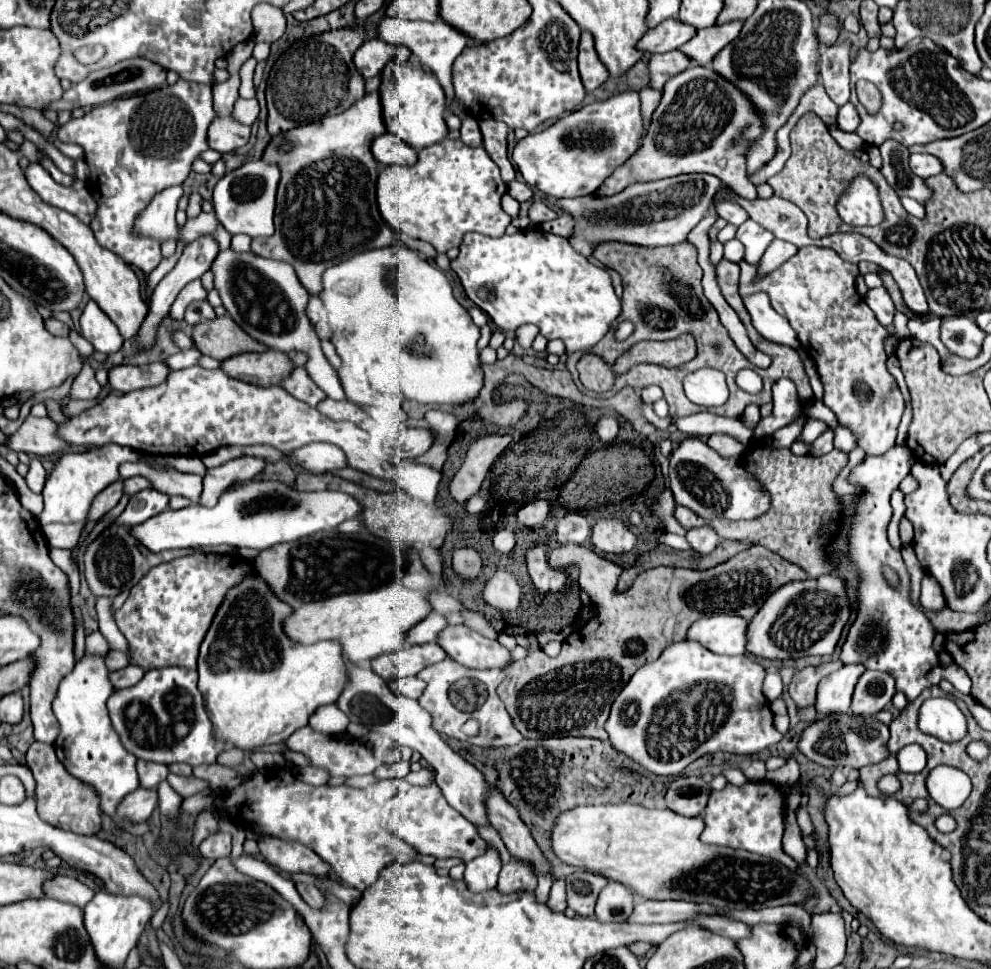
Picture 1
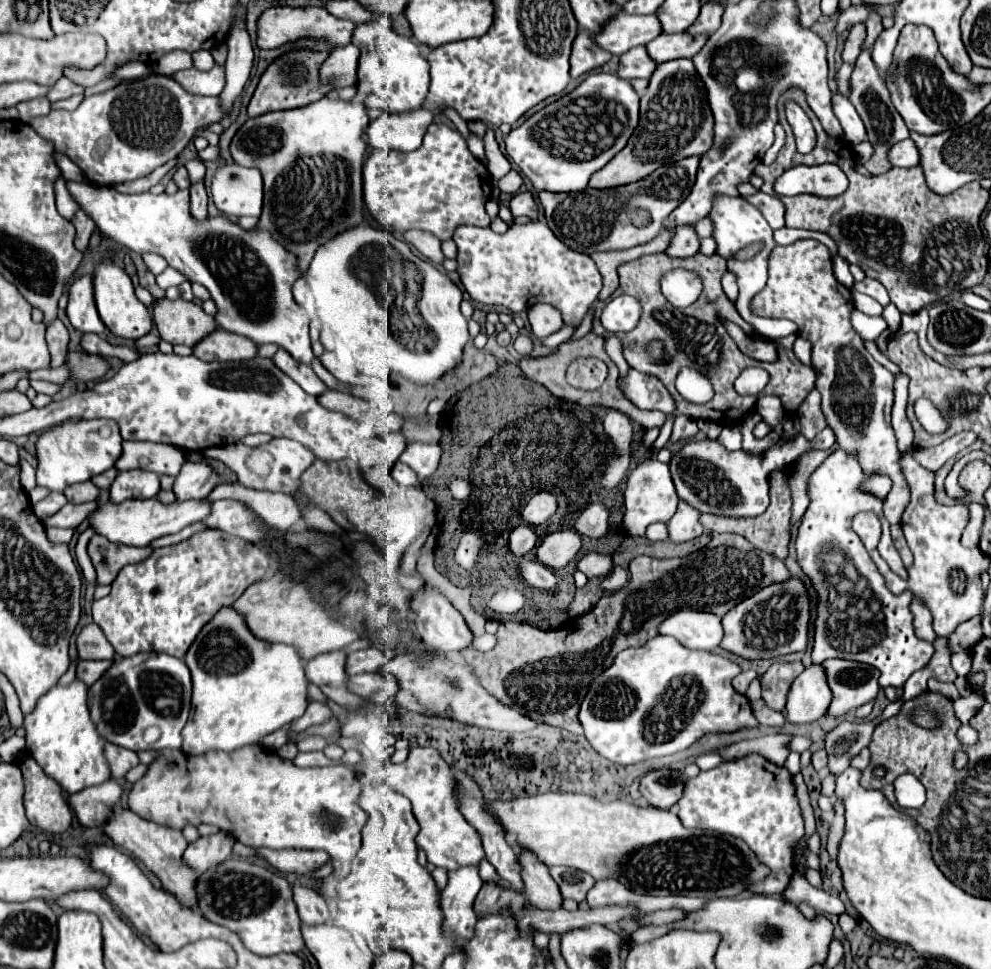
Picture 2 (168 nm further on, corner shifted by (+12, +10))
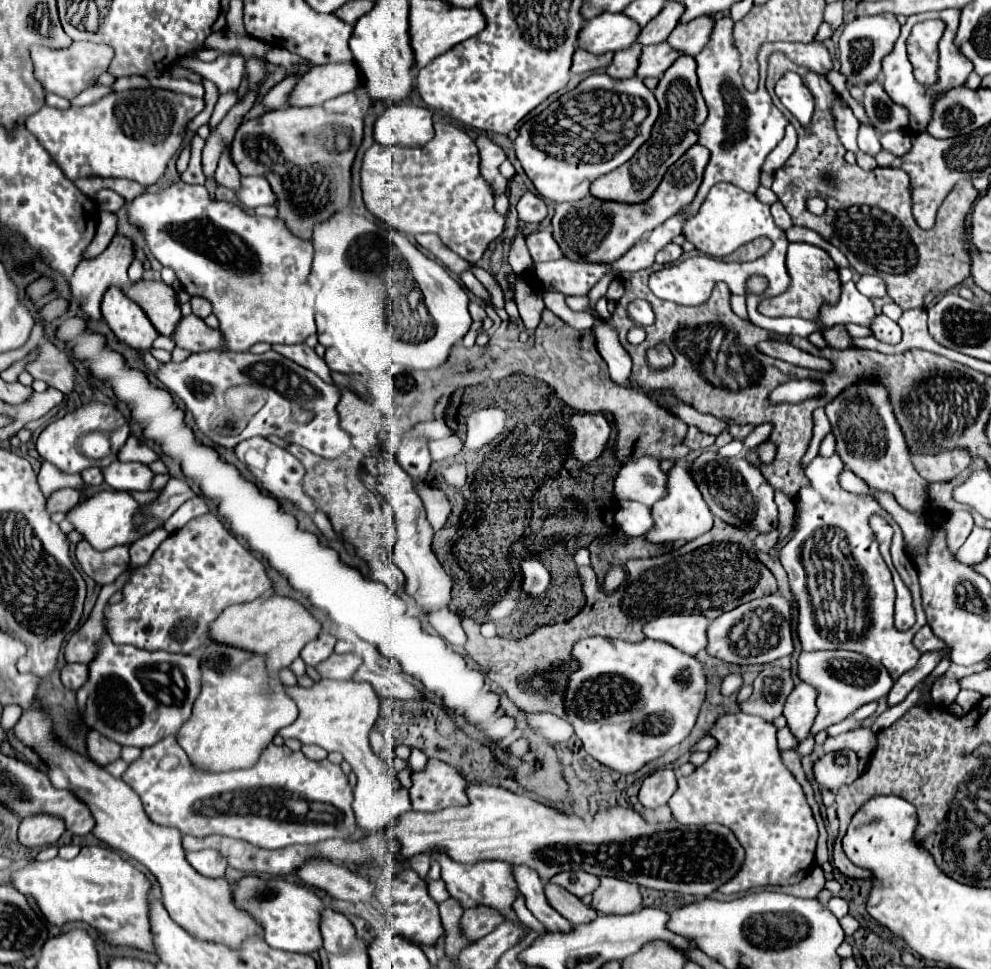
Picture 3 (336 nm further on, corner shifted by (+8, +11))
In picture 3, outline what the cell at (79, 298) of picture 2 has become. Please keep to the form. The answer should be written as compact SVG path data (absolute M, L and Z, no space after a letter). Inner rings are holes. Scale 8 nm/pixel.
M115 236L113 242L109 244L109 248L99 254L97 258L91 258L91 260L83 260L75 274L71 276L69 284L71 284L71 294L75 298L75 302L79 304L79 308L91 318L91 320L101 320L101 298L105 294L105 290L113 284L117 286L127 286L129 284L129 278L127 278L127 268L129 264L133 262L133 248L131 248L131 242L125 240L123 236Z

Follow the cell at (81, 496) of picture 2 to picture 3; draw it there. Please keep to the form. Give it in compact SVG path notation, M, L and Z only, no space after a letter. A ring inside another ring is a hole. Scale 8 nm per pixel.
M61 488L51 494L47 500L47 510L49 512L69 512L77 502L79 502L79 490L75 488Z

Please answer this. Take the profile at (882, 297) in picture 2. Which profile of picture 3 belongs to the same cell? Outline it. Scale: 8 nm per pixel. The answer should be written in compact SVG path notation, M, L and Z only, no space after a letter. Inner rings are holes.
M861 276L861 280L857 282L857 290L865 294L867 298L885 298L887 296L885 282L875 276Z

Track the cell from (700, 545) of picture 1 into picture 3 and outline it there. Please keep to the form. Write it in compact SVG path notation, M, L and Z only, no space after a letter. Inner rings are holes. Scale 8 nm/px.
M679 462L675 464L671 470L669 470L669 494L667 498L663 498L661 502L657 502L653 506L653 518L655 518L655 528L647 534L647 540L649 542L677 542L677 540L695 540L699 538L701 534L705 534L707 530L711 530L713 526L713 514L711 510L707 508L705 500L701 498L691 474L689 474L689 468L687 464Z

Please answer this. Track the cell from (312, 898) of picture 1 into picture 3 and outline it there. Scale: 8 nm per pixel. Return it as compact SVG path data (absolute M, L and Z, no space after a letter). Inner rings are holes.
M325 908L321 910L319 930L323 936L323 948L327 952L341 952L353 946L355 942L355 928L353 924L339 912Z

